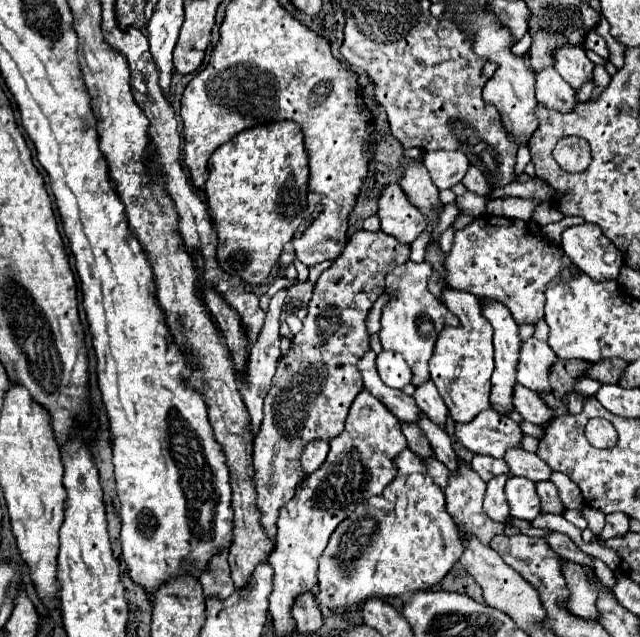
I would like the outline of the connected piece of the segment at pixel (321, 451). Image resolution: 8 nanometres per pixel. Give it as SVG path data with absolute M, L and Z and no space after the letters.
M314 440L310 444L304 446L302 450L302 456L300 456L300 466L304 470L304 474L312 474L314 470L318 470L324 462L328 454L328 444L322 442L322 440Z

